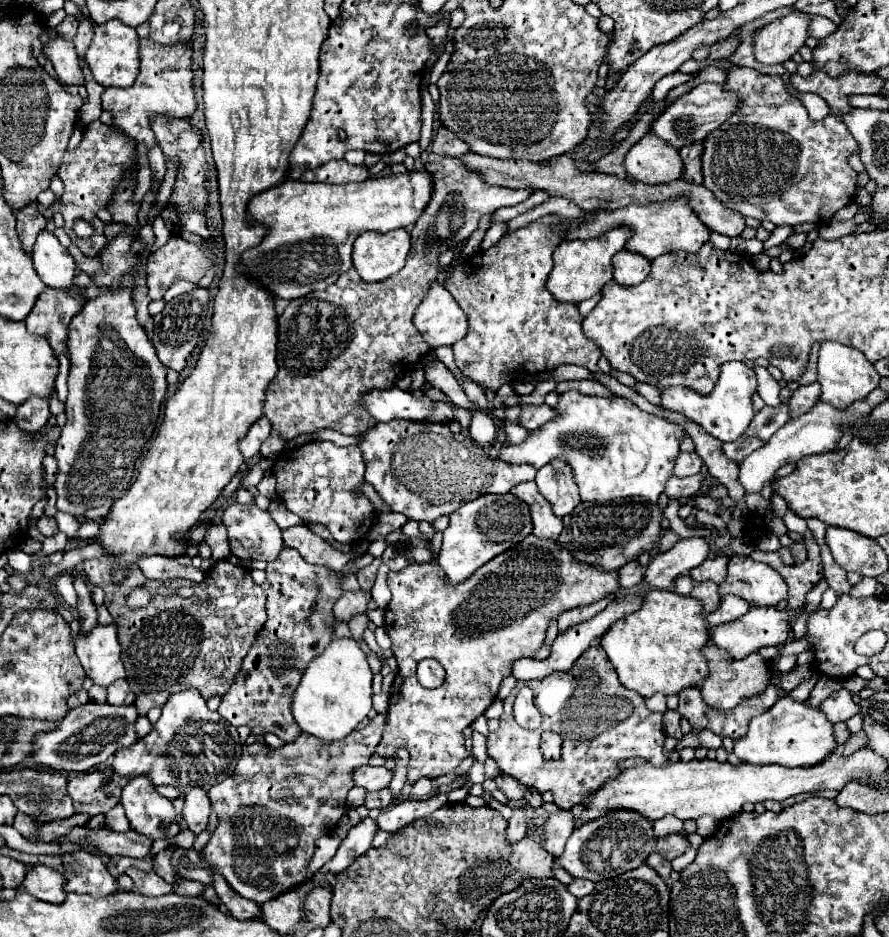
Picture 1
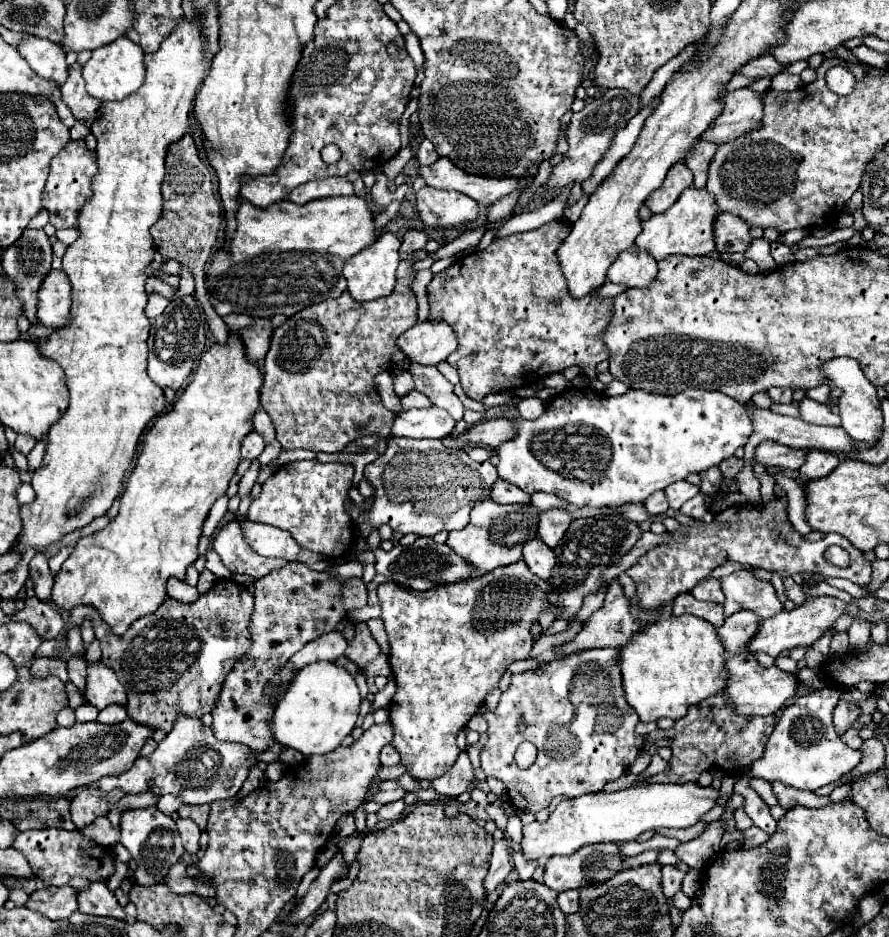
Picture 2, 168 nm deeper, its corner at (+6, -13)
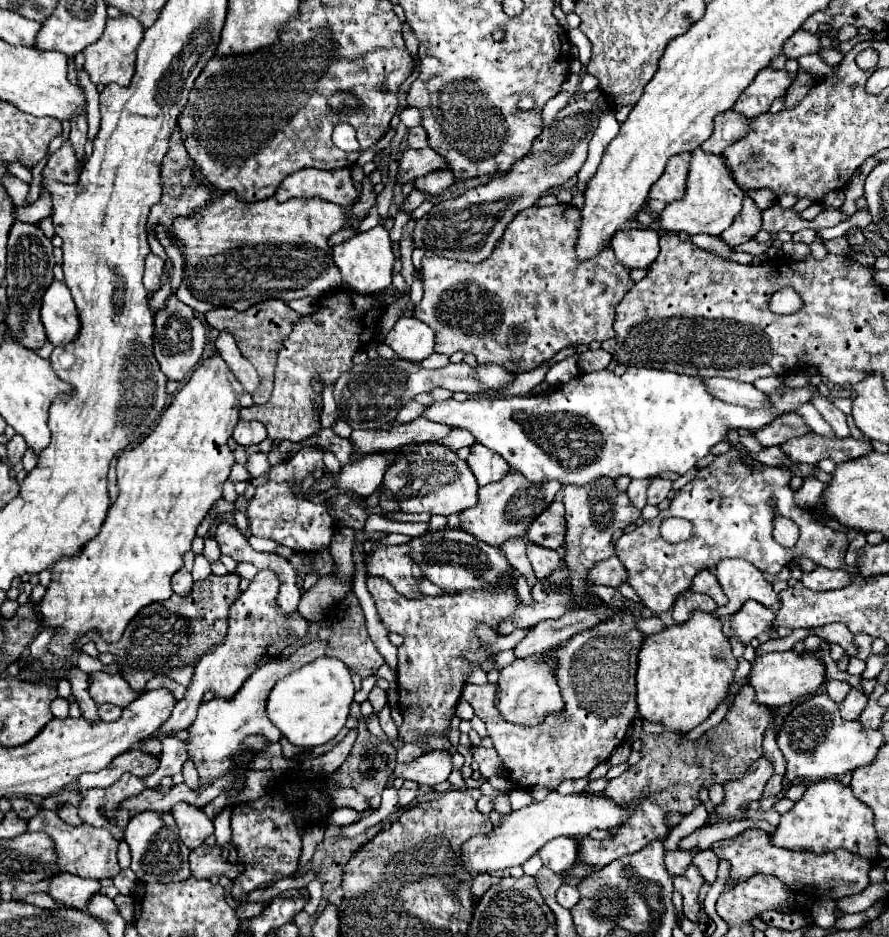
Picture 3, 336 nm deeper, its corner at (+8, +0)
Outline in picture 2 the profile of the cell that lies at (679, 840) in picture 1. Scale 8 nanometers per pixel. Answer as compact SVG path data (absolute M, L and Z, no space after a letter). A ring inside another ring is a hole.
M714 821L708 825L708 829L688 841L688 843L680 843L674 853L680 861L684 861L688 867L696 867L696 869L704 869L712 859L714 855L720 851L720 839L724 835L724 829L722 829L722 823L720 821Z

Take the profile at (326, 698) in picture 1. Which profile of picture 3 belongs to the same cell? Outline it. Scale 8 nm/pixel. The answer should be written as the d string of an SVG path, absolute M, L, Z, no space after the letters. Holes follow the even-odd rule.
M324 656L282 678L268 696L266 712L270 722L282 732L284 738L288 738L290 744L312 748L322 746L338 736L346 724L352 696L352 674L346 664L338 658Z

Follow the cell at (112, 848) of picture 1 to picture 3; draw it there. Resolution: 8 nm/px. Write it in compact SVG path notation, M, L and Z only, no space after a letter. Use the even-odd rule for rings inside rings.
M202 844L198 852L190 852L190 868L192 868L192 876L196 878L228 876L230 880L234 880L234 876L242 872L242 868L238 868L238 862L230 864L222 856L220 846L206 846L206 844Z

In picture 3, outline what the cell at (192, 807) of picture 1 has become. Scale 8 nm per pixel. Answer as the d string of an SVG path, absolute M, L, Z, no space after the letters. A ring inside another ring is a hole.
M180 802L174 806L172 816L176 820L178 832L180 832L180 840L190 848L198 848L202 846L202 842L214 832L214 824L212 818L208 818L204 814L204 810L190 806L186 802Z

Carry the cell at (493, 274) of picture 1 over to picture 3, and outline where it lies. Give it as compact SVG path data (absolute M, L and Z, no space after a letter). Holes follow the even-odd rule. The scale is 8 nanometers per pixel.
M556 204L548 208L532 206L522 210L520 216L508 224L504 236L496 242L492 256L480 264L448 260L426 252L422 258L424 296L420 304L414 304L412 312L414 318L434 330L434 352L446 356L454 352L472 352L478 364L498 364L518 374L538 368L566 346L614 338L614 308L634 286L634 280L630 278L630 270L616 260L610 244L606 244L598 256L578 260L574 244L578 240L580 220L580 210L572 204Z

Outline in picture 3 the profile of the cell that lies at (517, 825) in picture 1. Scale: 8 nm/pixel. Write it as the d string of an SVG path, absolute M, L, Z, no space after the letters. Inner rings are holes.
M478 874L472 882L472 900L478 900L488 888L490 888L490 876L488 874Z

